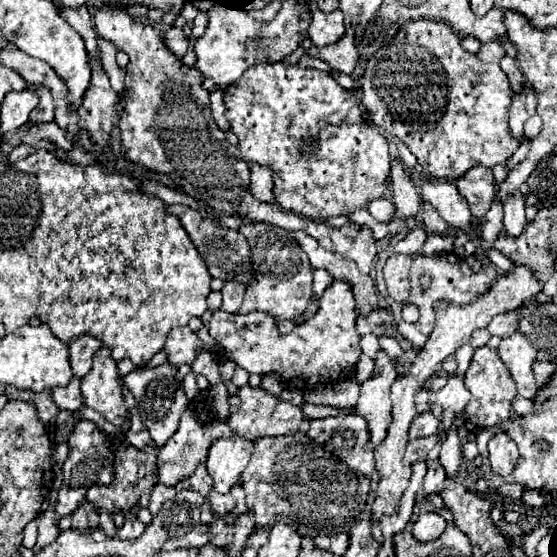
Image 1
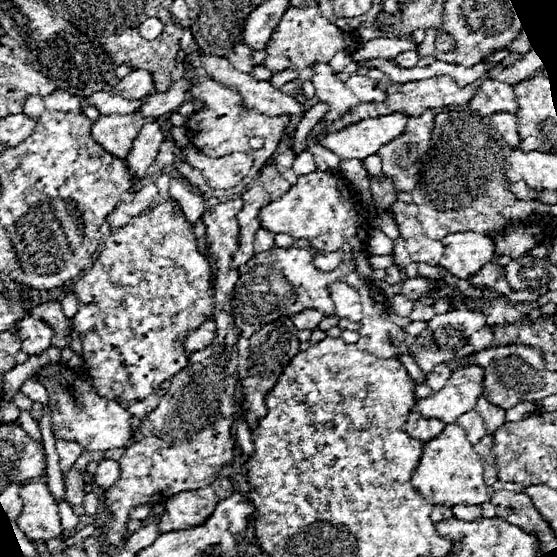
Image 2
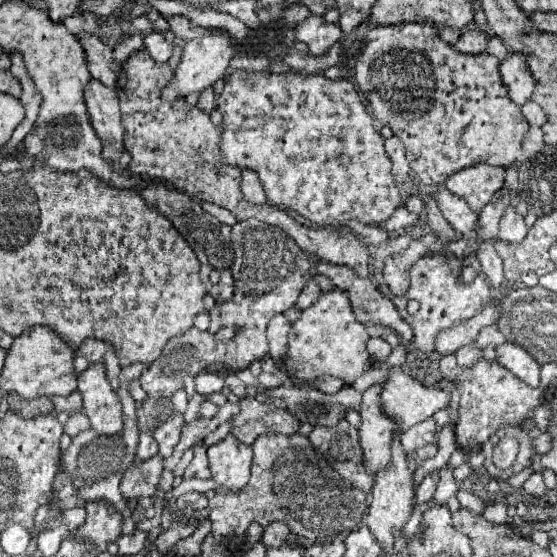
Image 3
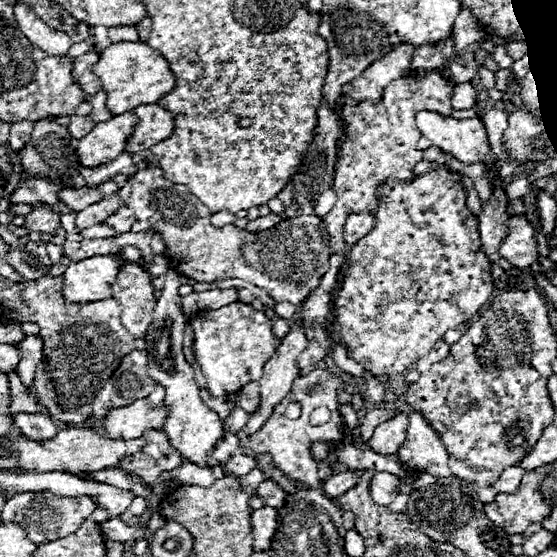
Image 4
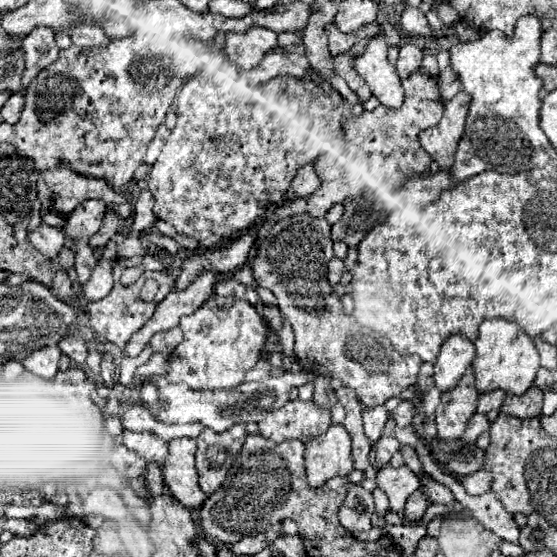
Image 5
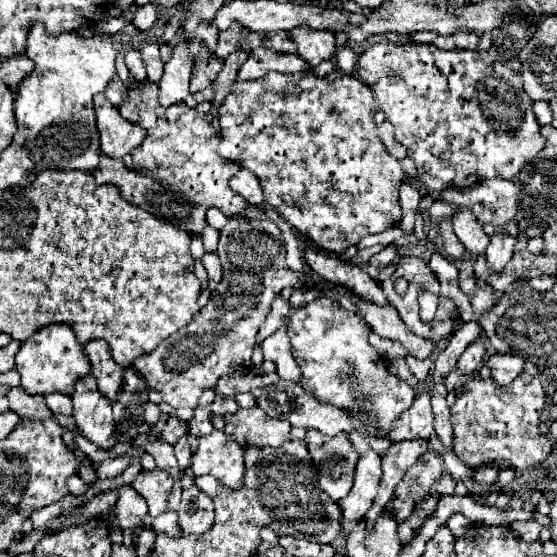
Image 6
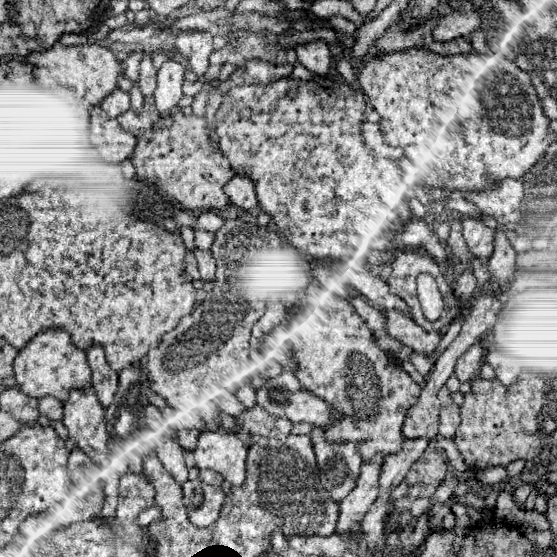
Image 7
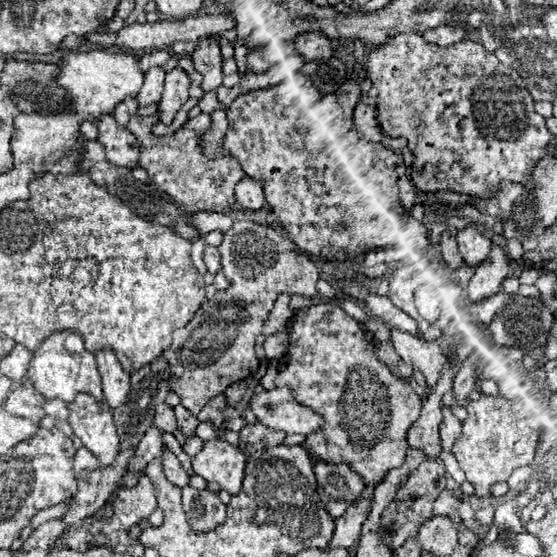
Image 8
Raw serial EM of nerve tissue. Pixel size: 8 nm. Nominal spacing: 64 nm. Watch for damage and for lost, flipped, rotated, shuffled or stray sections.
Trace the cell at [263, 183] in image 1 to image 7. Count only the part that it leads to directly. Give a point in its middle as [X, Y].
[241, 191]

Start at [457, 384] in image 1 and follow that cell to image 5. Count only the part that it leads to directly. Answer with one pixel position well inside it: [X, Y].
[218, 410]

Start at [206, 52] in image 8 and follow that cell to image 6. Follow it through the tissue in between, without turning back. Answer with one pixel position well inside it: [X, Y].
[200, 16]

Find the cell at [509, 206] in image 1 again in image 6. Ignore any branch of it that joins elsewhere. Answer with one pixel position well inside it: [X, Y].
[499, 253]

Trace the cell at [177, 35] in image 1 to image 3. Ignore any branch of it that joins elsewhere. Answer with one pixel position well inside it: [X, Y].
[160, 50]

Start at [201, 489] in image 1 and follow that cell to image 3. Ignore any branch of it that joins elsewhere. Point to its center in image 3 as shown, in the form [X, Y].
[200, 469]

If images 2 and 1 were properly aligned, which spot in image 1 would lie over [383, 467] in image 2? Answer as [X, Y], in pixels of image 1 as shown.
[64, 299]

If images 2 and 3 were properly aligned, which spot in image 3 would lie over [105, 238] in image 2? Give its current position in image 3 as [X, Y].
[382, 133]

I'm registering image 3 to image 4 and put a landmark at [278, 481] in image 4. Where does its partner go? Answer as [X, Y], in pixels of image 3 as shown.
[473, 335]

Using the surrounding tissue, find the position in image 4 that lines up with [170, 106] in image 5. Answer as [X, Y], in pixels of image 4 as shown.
[470, 330]

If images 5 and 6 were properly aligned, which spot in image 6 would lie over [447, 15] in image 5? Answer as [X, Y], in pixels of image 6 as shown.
[114, 12]

